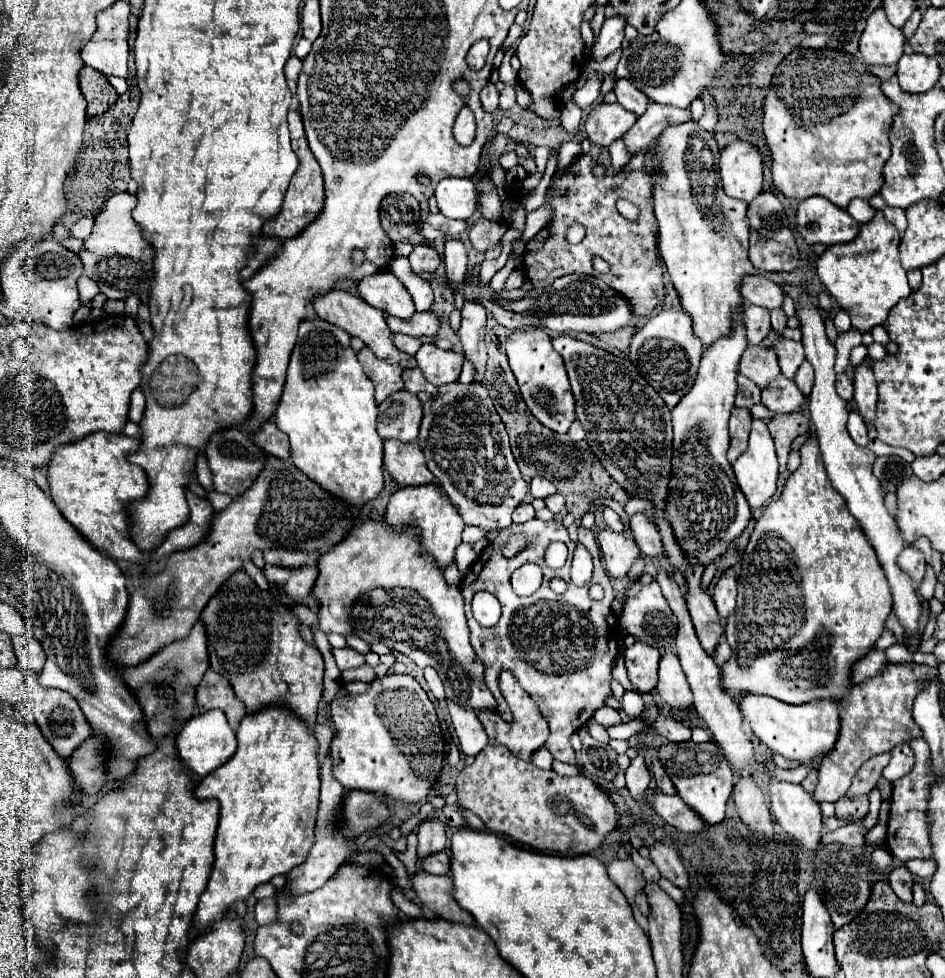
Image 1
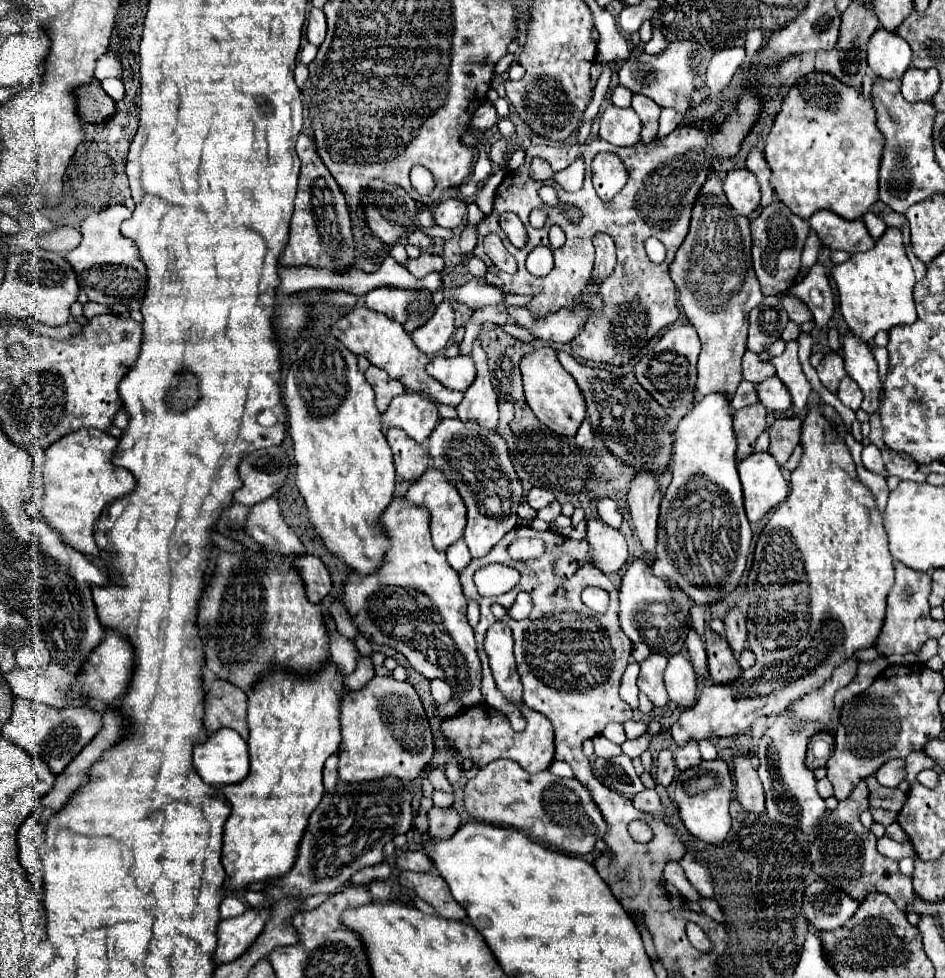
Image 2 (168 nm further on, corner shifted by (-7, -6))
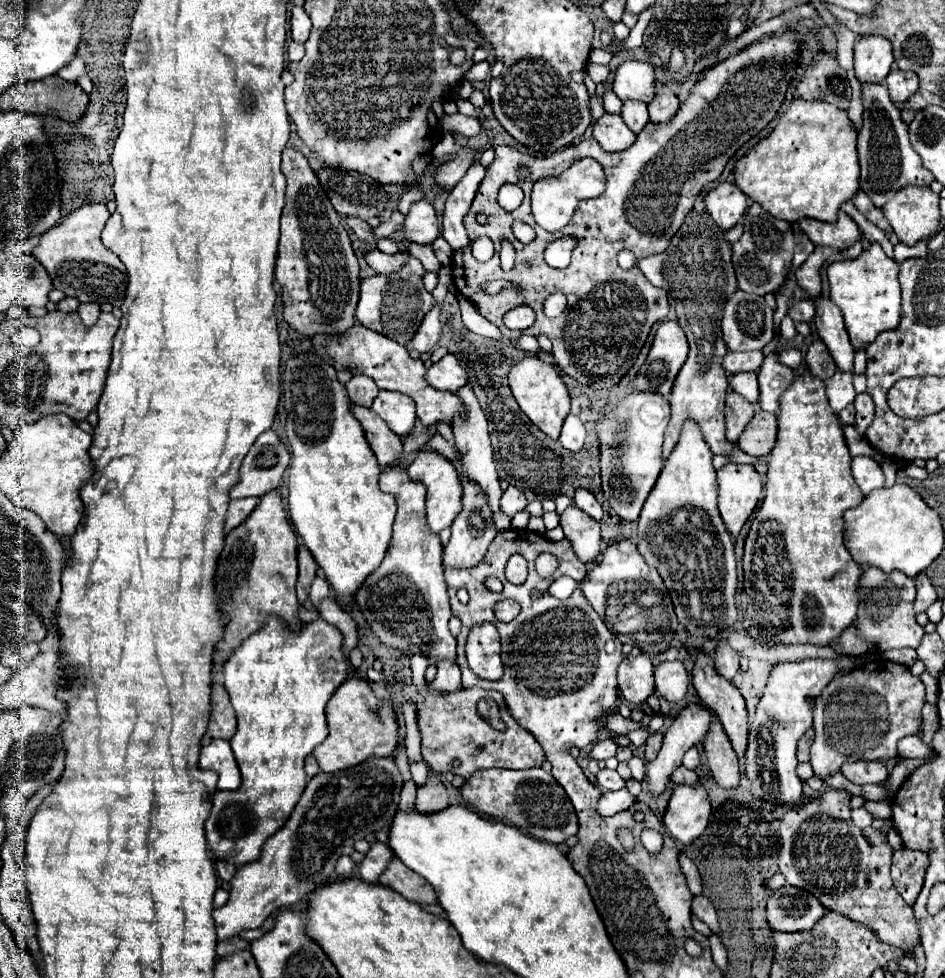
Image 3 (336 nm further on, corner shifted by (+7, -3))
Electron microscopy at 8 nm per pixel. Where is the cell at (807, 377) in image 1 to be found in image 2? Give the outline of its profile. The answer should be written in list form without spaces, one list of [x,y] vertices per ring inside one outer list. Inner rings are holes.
[[[828,353],[822,363],[816,367],[818,371],[818,377],[822,381],[822,385],[830,391],[830,393],[836,393],[838,391],[838,383],[840,379],[846,375],[846,369],[844,369],[844,361],[838,353]]]

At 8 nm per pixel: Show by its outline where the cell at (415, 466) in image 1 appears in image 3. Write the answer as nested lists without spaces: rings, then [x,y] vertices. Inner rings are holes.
[[[350,404],[350,412],[360,422],[362,430],[364,430],[364,436],[366,436],[368,444],[372,446],[372,452],[376,454],[380,466],[382,468],[392,468],[394,462],[402,454],[402,440],[370,408],[362,408],[362,406],[352,406]]]

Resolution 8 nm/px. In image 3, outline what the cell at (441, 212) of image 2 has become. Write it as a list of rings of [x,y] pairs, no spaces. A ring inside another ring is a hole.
[[[420,200],[410,206],[404,220],[404,236],[414,244],[432,244],[440,236],[438,218],[430,202]]]

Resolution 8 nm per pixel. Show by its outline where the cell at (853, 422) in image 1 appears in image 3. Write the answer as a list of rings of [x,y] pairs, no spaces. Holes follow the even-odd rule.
[[[858,456],[852,460],[852,474],[864,496],[876,488],[884,486],[884,474],[876,460],[868,456]]]

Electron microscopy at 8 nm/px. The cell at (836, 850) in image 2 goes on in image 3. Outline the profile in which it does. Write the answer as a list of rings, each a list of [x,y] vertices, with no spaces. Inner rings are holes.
[[[828,788],[820,792],[816,798],[794,804],[784,816],[780,826],[780,854],[778,854],[778,870],[784,874],[786,884],[802,888],[814,894],[820,904],[828,910],[834,910],[850,920],[872,930],[880,942],[892,944],[906,954],[914,954],[920,932],[914,920],[914,912],[908,904],[904,904],[902,896],[896,892],[892,878],[890,878],[890,862],[892,862],[892,848],[880,828],[868,826],[858,828],[850,820],[850,792]]]

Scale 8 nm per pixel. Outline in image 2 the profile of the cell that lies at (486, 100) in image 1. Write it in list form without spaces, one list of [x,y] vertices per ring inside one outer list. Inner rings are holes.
[[[490,101],[480,105],[478,111],[474,113],[474,127],[482,129],[482,131],[488,131],[496,121],[498,121],[498,113],[496,113],[496,107]]]

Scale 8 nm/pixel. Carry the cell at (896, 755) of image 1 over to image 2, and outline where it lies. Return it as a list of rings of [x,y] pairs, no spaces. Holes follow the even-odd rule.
[[[890,759],[876,771],[876,779],[884,787],[898,787],[906,779],[906,761]]]

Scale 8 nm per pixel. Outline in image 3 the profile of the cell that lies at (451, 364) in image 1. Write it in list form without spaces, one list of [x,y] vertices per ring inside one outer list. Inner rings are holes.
[[[446,354],[440,362],[432,364],[432,368],[428,368],[426,380],[436,390],[458,392],[462,386],[466,386],[468,376],[466,376],[464,368],[460,366],[460,362],[456,360],[456,356]]]

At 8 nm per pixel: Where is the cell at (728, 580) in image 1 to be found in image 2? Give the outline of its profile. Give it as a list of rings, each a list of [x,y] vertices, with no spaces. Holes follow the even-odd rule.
[[[732,607],[724,617],[724,629],[726,629],[726,641],[730,643],[734,655],[738,655],[742,649],[746,649],[746,617],[738,607]]]

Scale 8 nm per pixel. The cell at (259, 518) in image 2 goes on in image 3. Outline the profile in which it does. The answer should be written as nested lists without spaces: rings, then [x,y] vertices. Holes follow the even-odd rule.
[[[242,498],[242,500],[232,500],[228,514],[226,514],[226,530],[230,532],[232,528],[240,526],[250,512],[256,508],[256,504],[260,502],[260,498]]]

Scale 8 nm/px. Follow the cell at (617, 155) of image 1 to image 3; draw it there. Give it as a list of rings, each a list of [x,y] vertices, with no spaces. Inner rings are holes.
[[[626,100],[624,106],[622,106],[622,120],[626,122],[626,126],[632,130],[632,132],[640,132],[646,122],[648,122],[648,108],[644,102],[638,102],[638,100]]]

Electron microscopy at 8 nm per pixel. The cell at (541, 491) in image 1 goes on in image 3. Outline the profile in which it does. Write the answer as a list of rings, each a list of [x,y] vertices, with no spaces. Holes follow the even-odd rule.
[[[508,486],[508,490],[504,490],[504,494],[500,498],[500,510],[504,514],[508,514],[508,516],[514,516],[516,512],[524,510],[526,504],[528,504],[526,496],[518,488],[514,488],[514,486]]]

